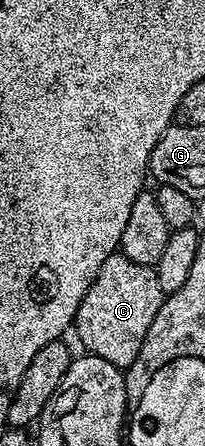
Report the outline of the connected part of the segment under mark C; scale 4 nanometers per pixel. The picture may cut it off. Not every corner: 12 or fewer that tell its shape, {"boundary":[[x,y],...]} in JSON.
{"boundary":[[114,253],[98,268],[76,338],[130,367],[165,297],[153,267]]}

